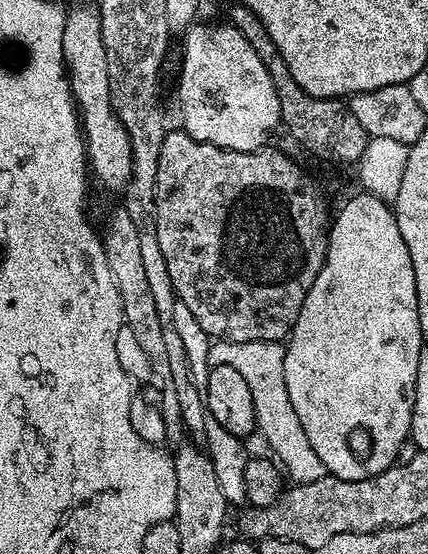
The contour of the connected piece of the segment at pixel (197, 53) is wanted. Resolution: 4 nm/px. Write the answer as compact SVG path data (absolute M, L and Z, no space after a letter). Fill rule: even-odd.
M228 22L201 23L190 24L183 33L185 45L181 48L181 81L177 84L177 96L181 99L181 116L185 119L184 131L201 144L214 144L236 152L256 152L270 143L269 131L281 124L279 98L271 74L239 29Z

